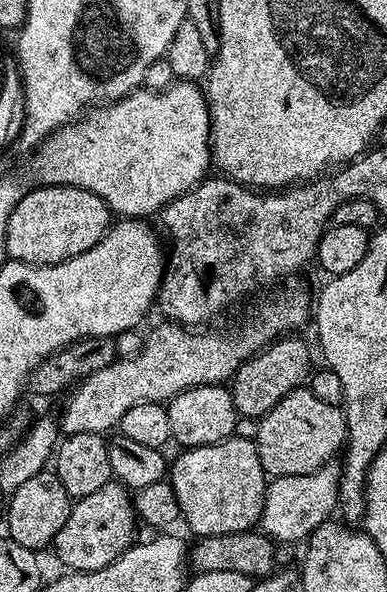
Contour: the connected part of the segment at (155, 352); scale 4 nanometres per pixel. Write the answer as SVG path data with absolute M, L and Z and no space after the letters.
M285 286L263 293L259 297L263 298L227 330L194 329L169 320L163 321L163 326L156 327L131 358L119 357L108 364L108 368L100 368L100 372L77 383L60 413L61 433L92 432L105 435L106 430L113 431L117 427L120 416L124 416L124 412L128 412L128 408L135 404L166 404L185 390L229 383L234 373L251 356L266 349L270 343L301 331L298 329L311 321L312 294L298 286Z

